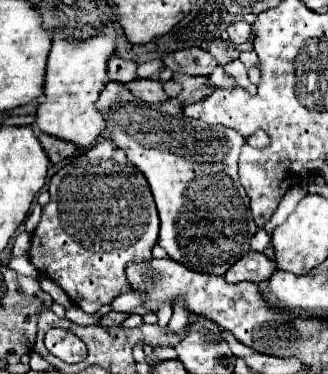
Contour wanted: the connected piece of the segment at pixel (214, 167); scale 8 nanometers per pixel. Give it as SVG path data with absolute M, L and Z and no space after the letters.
M115 82L105 84L105 90L99 96L99 112L105 118L107 130L111 132L111 140L115 142L115 146L125 150L127 158L149 180L161 218L161 232L157 244L165 248L169 258L187 266L189 270L225 276L225 272L251 250L249 242L257 232L245 188L241 186L237 176L239 152L245 144L245 138L231 128L211 126L207 122L185 118L179 98L171 98L161 104L147 104L131 96L131 92L127 92L123 84Z

